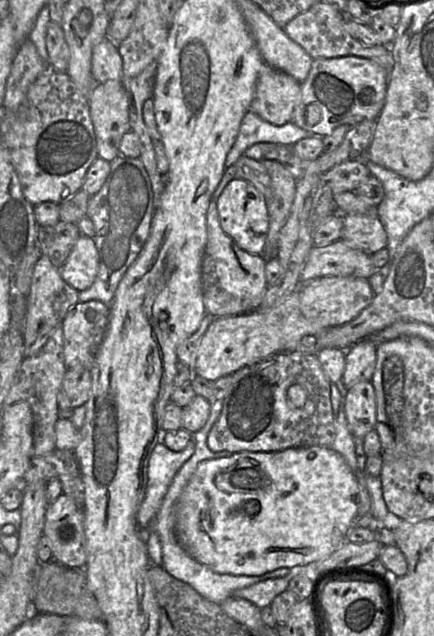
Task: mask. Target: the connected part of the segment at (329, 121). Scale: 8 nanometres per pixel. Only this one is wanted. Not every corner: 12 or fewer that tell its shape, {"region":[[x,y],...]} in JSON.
{"region":[[314,59],[292,121],[313,137],[376,120],[388,71]]}

